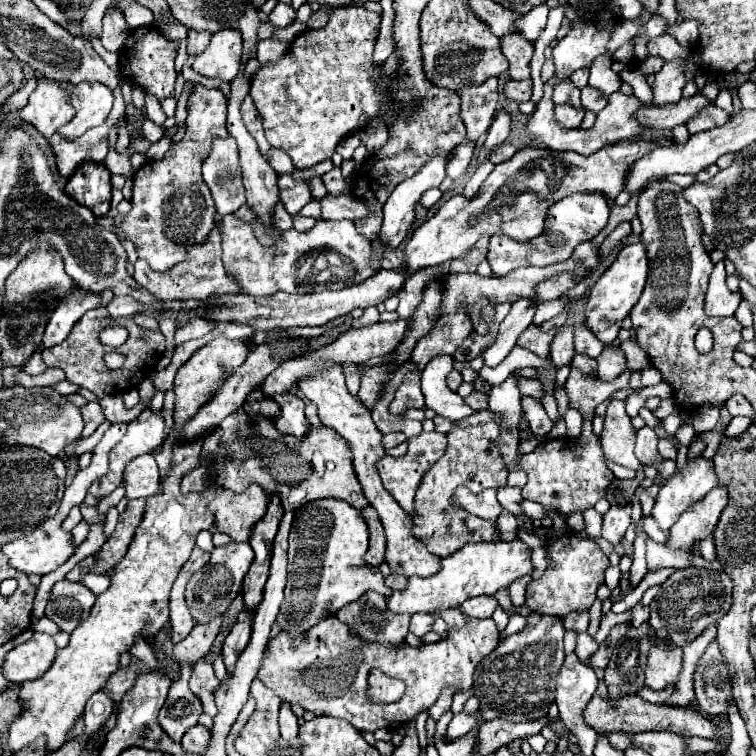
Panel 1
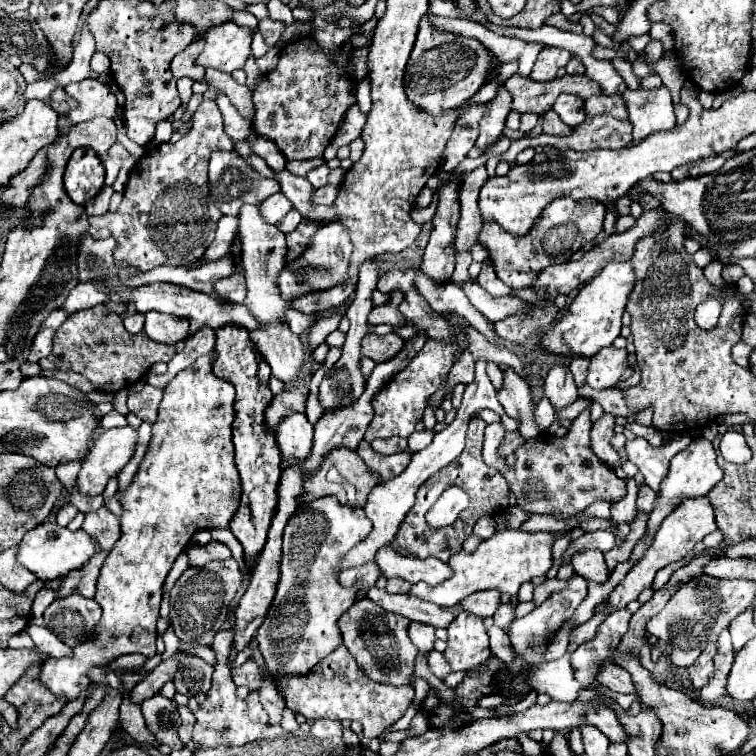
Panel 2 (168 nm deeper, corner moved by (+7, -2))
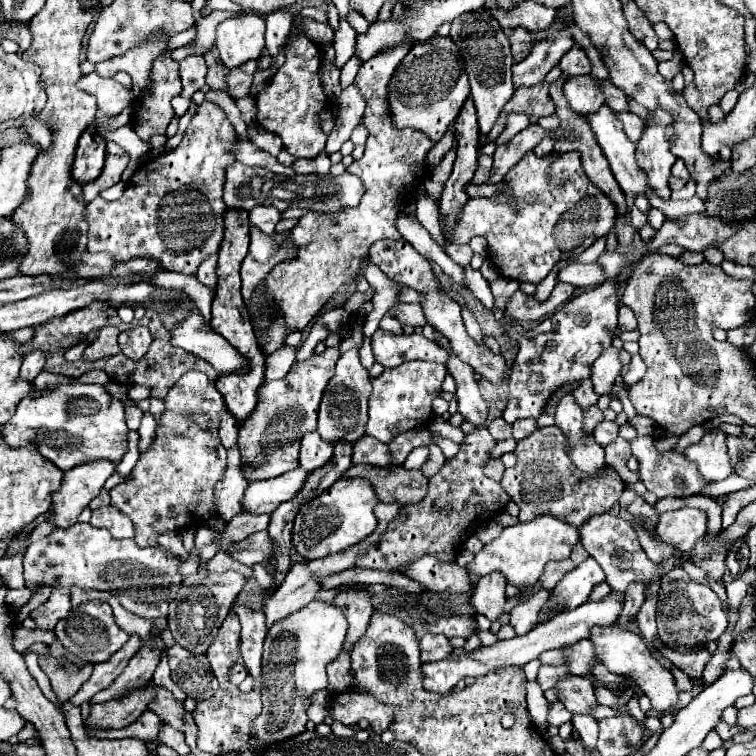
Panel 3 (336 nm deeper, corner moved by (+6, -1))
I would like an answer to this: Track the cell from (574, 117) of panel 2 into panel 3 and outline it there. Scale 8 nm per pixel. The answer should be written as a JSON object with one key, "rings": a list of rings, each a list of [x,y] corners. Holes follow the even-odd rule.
{"rings":[[[592,75],[568,77],[564,83],[564,93],[570,107],[580,115],[596,113],[604,105],[600,79],[594,79]]]}

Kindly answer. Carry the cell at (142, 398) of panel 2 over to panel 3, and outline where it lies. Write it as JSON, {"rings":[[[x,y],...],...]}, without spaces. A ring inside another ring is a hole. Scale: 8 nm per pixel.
{"rings":[[[144,413],[138,433],[140,433],[140,453],[144,453],[144,451],[148,451],[148,447],[156,439],[156,421],[150,413]]]}

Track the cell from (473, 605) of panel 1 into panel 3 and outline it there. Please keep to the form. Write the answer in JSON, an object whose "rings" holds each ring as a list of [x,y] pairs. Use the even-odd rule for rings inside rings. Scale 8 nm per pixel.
{"rings":[[[490,573],[486,577],[480,577],[470,597],[476,611],[486,615],[490,621],[496,621],[502,615],[506,603],[504,587],[506,587],[506,577],[502,573]]]}

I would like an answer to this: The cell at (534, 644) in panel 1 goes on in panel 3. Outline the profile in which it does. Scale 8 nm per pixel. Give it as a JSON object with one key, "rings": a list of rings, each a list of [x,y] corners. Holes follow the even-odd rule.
{"rings":[[[588,557],[582,565],[566,573],[566,577],[554,587],[552,601],[564,603],[566,609],[580,607],[588,599],[592,587],[602,581],[604,581],[602,567],[592,557]]]}

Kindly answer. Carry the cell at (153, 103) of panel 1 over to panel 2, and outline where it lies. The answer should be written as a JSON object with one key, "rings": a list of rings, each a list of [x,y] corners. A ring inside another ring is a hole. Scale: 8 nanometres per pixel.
{"rings":[[[161,120],[161,122],[157,124],[157,130],[155,130],[155,142],[157,142],[157,144],[161,144],[161,142],[169,142],[171,134],[173,134],[173,126],[171,126],[171,122],[169,122],[169,120]]]}

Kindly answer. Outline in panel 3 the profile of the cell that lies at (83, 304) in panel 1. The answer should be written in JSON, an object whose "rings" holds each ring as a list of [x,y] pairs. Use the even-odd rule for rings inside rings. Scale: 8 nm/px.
{"rings":[[[34,351],[34,353],[26,355],[24,363],[22,363],[22,369],[20,369],[20,379],[28,381],[28,383],[34,383],[38,373],[44,369],[44,361],[46,361],[46,355],[40,353],[40,351]]]}

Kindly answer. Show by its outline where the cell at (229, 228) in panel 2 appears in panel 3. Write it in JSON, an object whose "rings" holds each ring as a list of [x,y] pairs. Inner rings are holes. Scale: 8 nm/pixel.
{"rings":[[[208,257],[208,259],[200,265],[200,269],[198,269],[198,273],[196,273],[196,277],[198,277],[206,287],[216,287],[216,261],[218,261],[218,257]]]}

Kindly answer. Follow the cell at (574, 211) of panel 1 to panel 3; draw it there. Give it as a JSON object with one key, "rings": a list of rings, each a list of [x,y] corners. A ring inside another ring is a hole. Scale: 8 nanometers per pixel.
{"rings":[[[530,151],[504,175],[504,183],[512,187],[512,193],[514,189],[522,189],[518,195],[514,193],[516,211],[504,199],[502,193],[492,199],[468,199],[466,205],[460,209],[458,225],[454,225],[454,229],[444,231],[444,237],[446,241],[458,243],[458,245],[468,244],[475,236],[484,237],[488,241],[490,261],[508,279],[540,283],[562,257],[566,259],[582,253],[596,239],[608,235],[616,223],[616,205],[602,193],[602,189],[590,183],[590,179],[582,169],[580,153],[550,153],[546,157],[536,157]]]}

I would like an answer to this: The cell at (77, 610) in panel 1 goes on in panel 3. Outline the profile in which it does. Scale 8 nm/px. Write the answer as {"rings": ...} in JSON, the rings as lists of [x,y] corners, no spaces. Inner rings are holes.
{"rings":[[[90,601],[86,605],[80,605],[78,609],[70,611],[70,615],[62,621],[58,621],[56,629],[54,629],[58,641],[76,657],[90,661],[90,663],[100,663],[100,661],[108,661],[126,641],[128,641],[128,633],[122,631],[112,615],[112,609],[108,603],[104,601]]]}

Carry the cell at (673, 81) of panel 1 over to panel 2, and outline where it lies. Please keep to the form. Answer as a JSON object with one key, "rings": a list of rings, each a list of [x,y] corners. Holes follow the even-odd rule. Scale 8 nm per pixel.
{"rings":[[[659,86],[653,90],[633,90],[633,92],[625,90],[623,100],[627,104],[629,120],[633,122],[635,142],[653,132],[671,130],[675,126],[675,114],[667,86]]]}

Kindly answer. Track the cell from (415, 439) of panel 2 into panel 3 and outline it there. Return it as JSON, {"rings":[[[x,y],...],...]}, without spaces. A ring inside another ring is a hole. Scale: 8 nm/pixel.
{"rings":[[[432,445],[432,447],[430,447],[430,457],[428,457],[428,461],[422,465],[420,471],[422,471],[426,477],[434,477],[434,475],[442,469],[444,461],[446,461],[446,459],[444,459],[440,447],[438,447],[438,445]]]}

